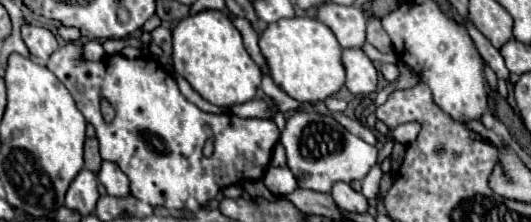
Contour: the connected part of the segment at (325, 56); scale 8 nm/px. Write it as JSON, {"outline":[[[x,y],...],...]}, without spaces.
{"outline":[[[290,18],[268,24],[260,32],[260,52],[268,64],[274,84],[298,102],[316,102],[334,96],[344,86],[342,46],[332,30],[316,18]]]}

